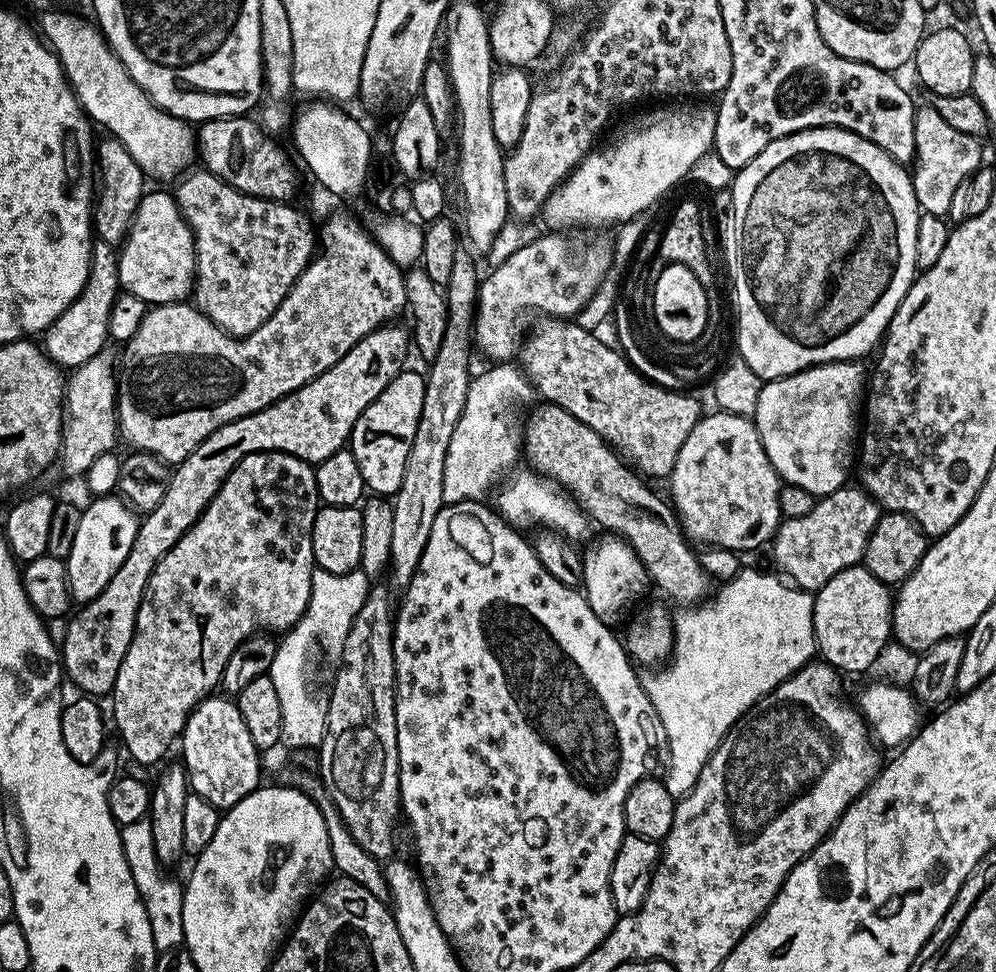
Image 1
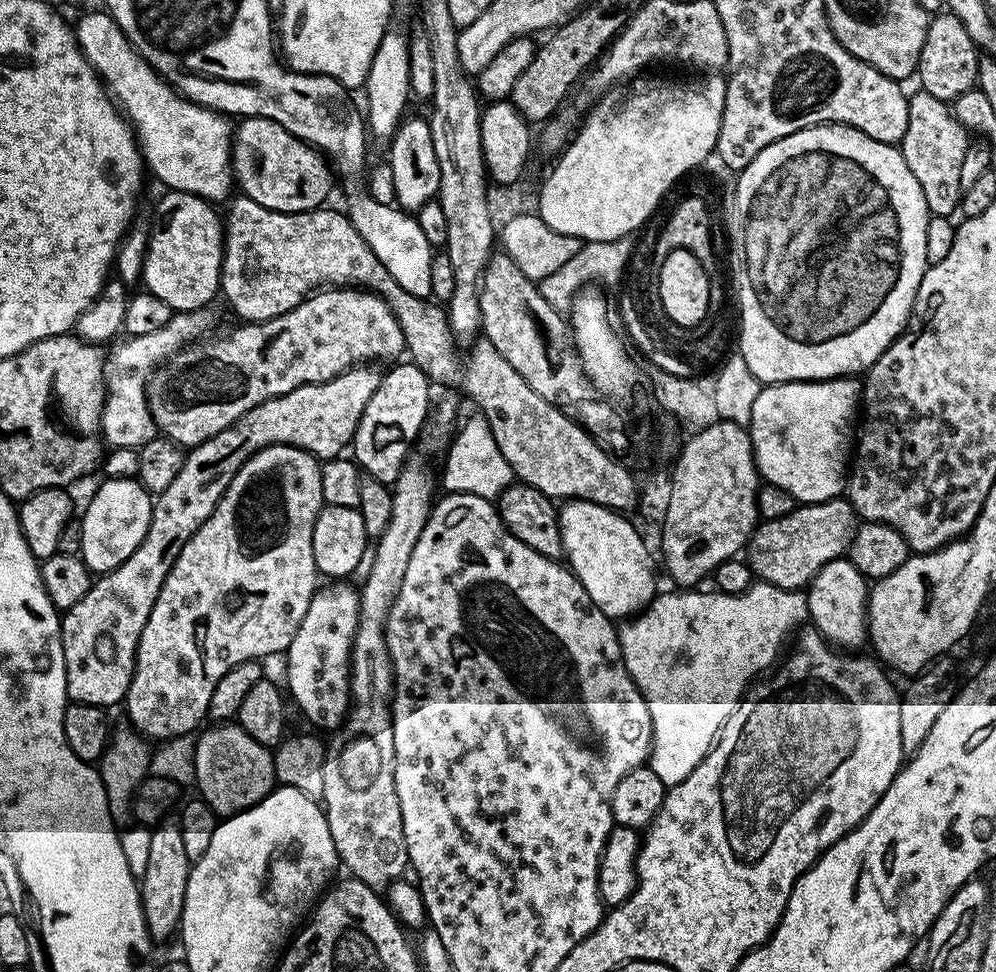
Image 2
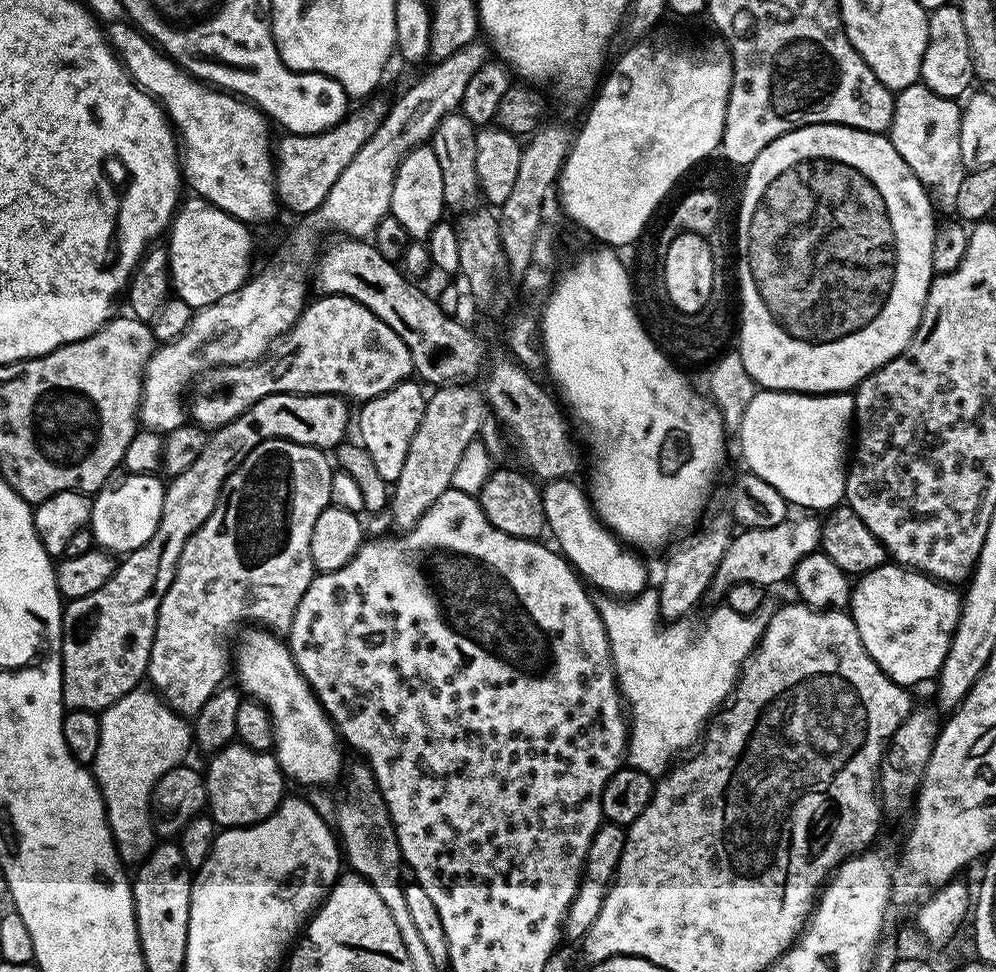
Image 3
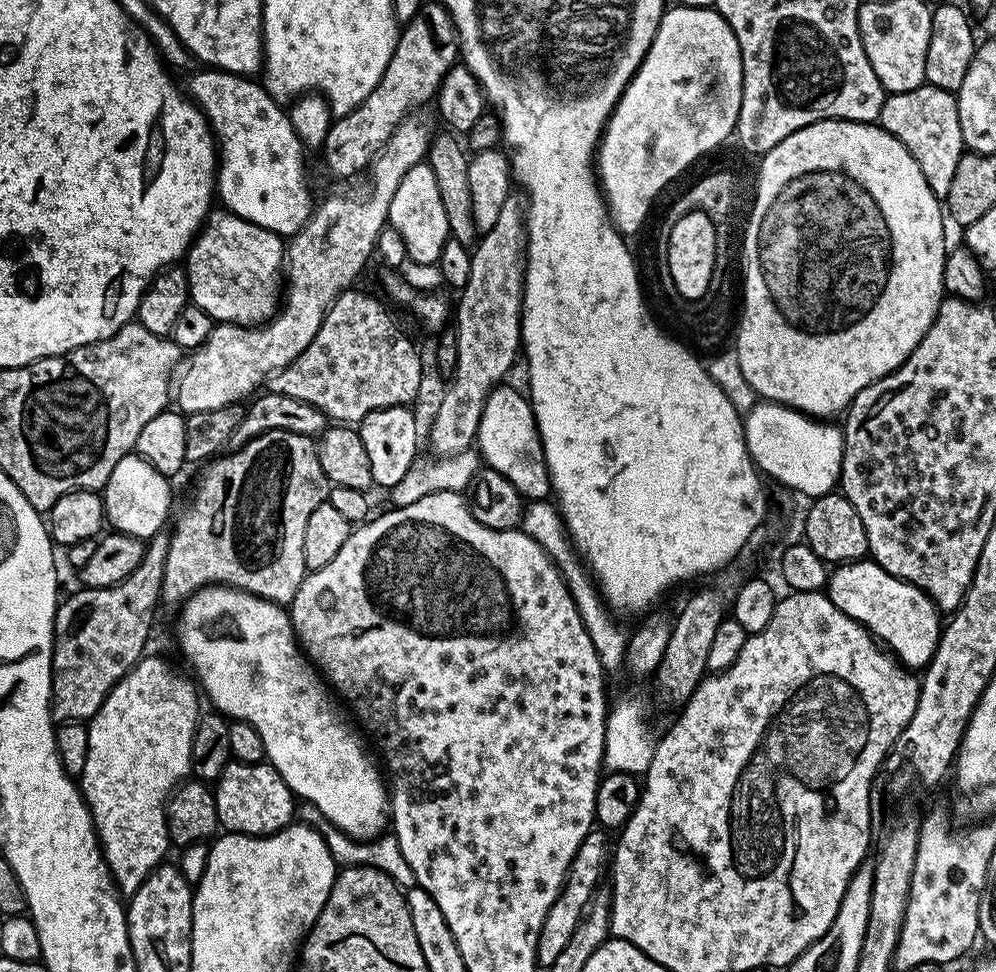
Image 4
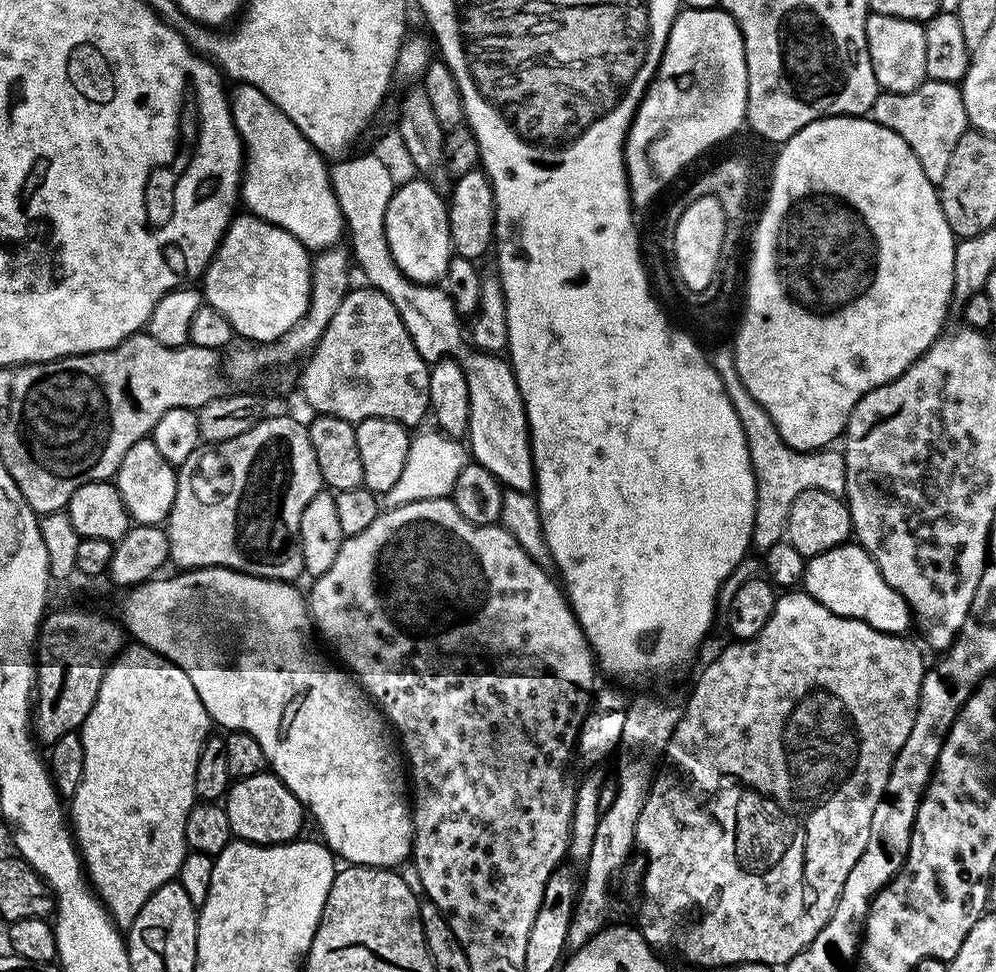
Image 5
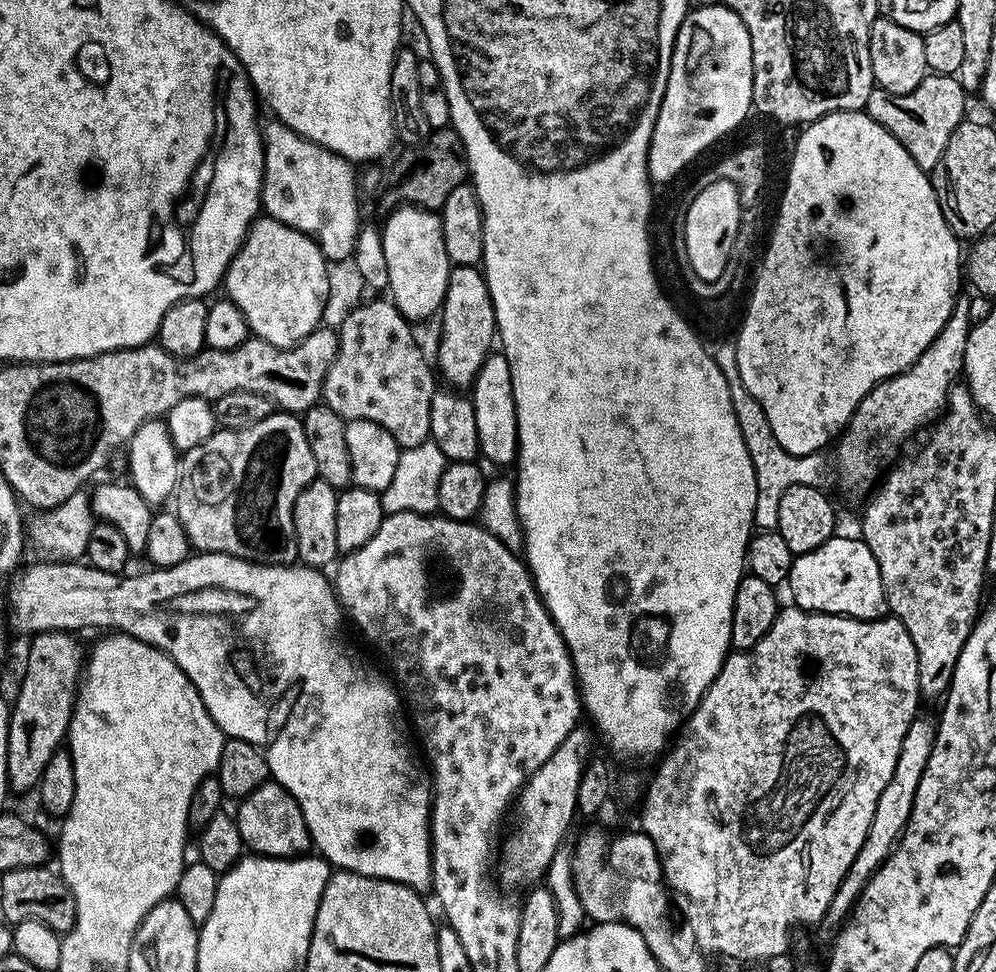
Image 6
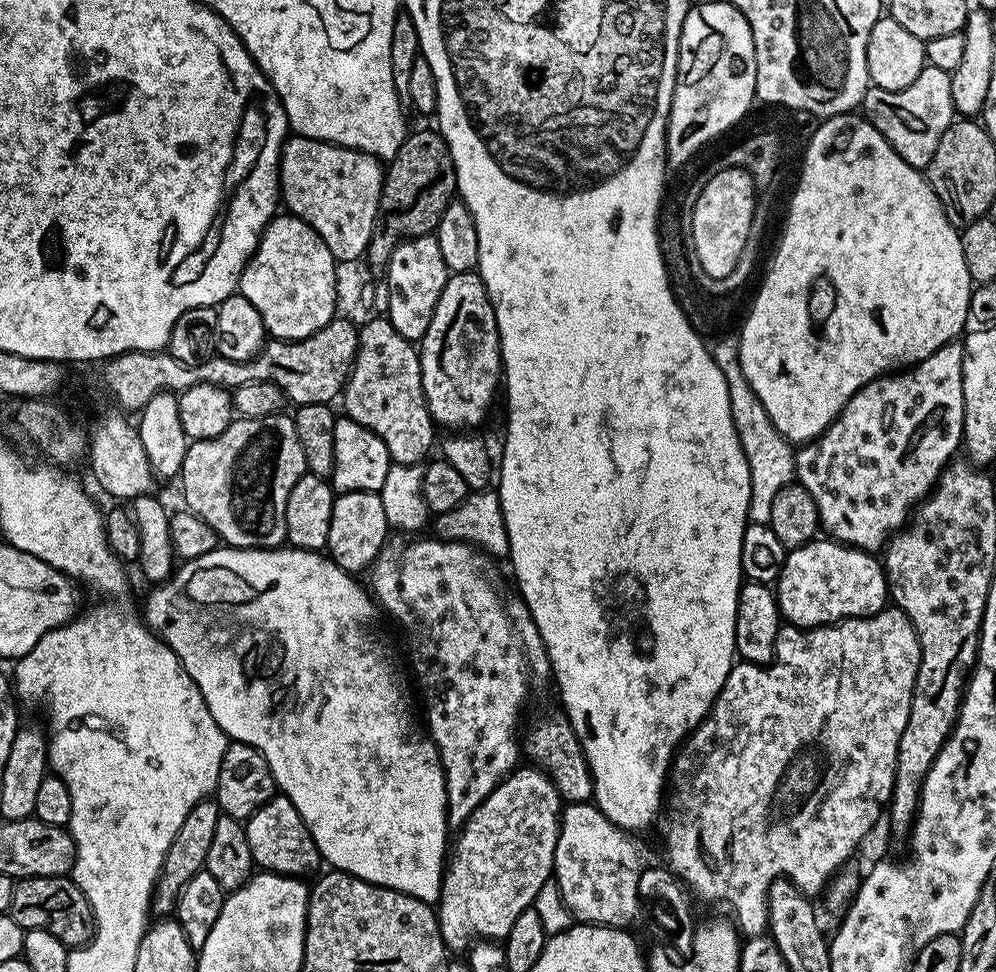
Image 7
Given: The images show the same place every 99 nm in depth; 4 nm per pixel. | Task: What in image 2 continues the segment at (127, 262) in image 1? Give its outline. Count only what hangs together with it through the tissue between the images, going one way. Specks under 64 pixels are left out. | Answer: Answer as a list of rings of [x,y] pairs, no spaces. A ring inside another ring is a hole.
[[[189,192],[163,193],[165,196],[156,204],[156,213],[152,216],[152,228],[148,232],[148,249],[146,250],[146,262],[144,263],[143,287],[152,292],[166,306],[172,308],[173,313],[193,313],[209,306],[215,296],[220,292],[220,271],[222,270],[222,258],[224,257],[224,226],[221,217],[216,217],[216,212],[209,201]]]

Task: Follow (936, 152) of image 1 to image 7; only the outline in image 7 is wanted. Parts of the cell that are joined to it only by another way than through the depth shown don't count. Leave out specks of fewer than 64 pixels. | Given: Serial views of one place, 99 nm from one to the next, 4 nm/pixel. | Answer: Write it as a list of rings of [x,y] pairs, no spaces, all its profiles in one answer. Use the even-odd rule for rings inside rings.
[[[925,67],[906,90],[882,90],[869,87],[864,95],[862,115],[871,122],[890,142],[892,147],[911,168],[927,169],[930,158],[934,158],[934,150],[938,150],[938,142],[942,134],[952,124],[957,115],[954,102],[950,98],[950,75],[937,68]]]

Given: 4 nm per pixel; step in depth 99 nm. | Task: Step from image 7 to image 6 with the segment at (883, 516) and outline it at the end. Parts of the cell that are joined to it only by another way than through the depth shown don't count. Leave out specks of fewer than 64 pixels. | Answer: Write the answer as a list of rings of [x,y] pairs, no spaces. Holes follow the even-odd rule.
[[[967,302],[957,303],[938,338],[926,346],[917,360],[905,372],[883,380],[874,390],[870,390],[870,394],[866,394],[866,398],[862,398],[835,445],[836,472],[846,487],[871,489],[881,479],[884,460],[891,461],[897,455],[896,447],[903,440],[910,439],[919,428],[924,430],[936,423],[945,411],[949,392],[964,371],[966,338],[972,326],[970,306]]]

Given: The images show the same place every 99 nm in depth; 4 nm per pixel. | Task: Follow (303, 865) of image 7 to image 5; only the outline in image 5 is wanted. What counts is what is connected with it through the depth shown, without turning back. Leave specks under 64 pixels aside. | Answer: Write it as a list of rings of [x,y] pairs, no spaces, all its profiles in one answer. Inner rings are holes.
[[[268,770],[241,780],[233,779],[222,803],[226,810],[226,818],[230,818],[233,837],[238,840],[246,840],[250,844],[286,844],[301,835],[300,827],[303,826],[304,820],[306,821],[306,809],[300,803],[299,798]]]

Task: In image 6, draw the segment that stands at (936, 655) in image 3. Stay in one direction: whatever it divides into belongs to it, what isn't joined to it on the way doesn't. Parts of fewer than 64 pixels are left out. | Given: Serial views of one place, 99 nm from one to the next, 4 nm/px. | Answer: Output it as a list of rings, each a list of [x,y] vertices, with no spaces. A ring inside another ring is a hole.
[[[833,534],[822,546],[795,557],[790,566],[786,588],[792,591],[791,603],[807,612],[825,612],[831,616],[852,616],[855,620],[879,620],[885,615],[886,605],[882,590],[882,574],[878,574],[878,562],[864,545],[863,539]]]

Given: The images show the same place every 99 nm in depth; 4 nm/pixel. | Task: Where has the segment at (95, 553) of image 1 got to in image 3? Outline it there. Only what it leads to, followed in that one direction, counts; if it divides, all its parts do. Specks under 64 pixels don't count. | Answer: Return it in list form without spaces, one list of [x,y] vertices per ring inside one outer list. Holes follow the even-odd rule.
[[[125,471],[108,481],[92,500],[90,531],[93,541],[109,554],[127,554],[138,550],[158,530],[162,514],[165,481],[159,475]]]

